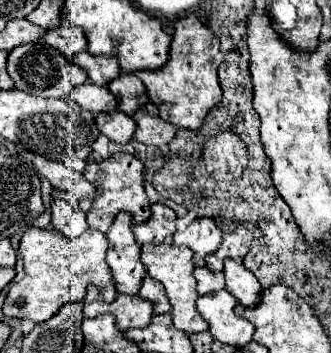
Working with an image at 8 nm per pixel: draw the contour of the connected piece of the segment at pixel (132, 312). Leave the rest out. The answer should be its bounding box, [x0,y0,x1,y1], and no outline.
[110,294,154,330]

